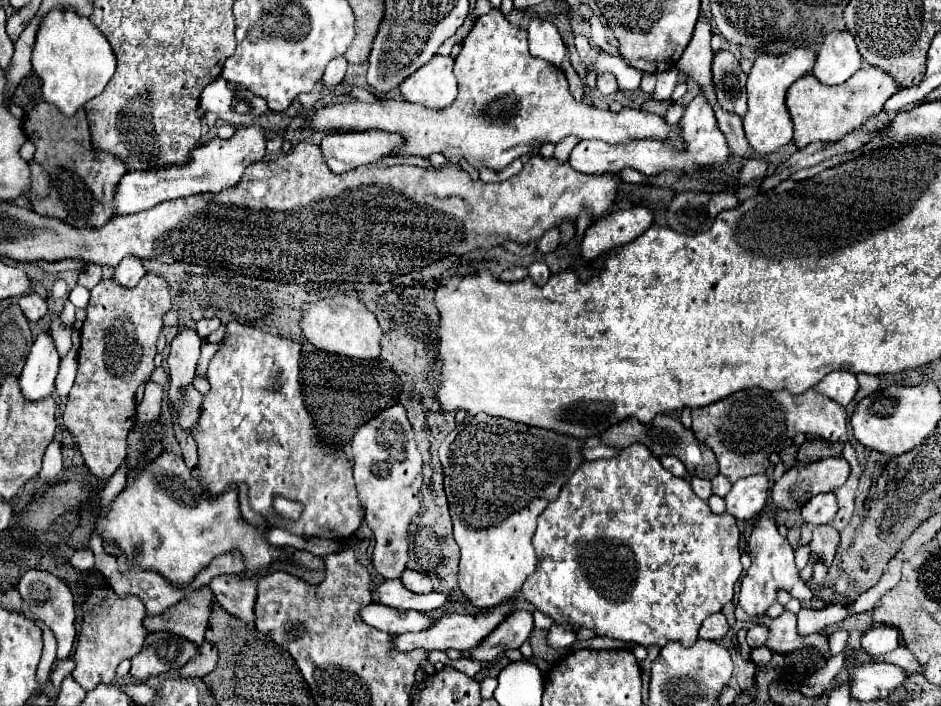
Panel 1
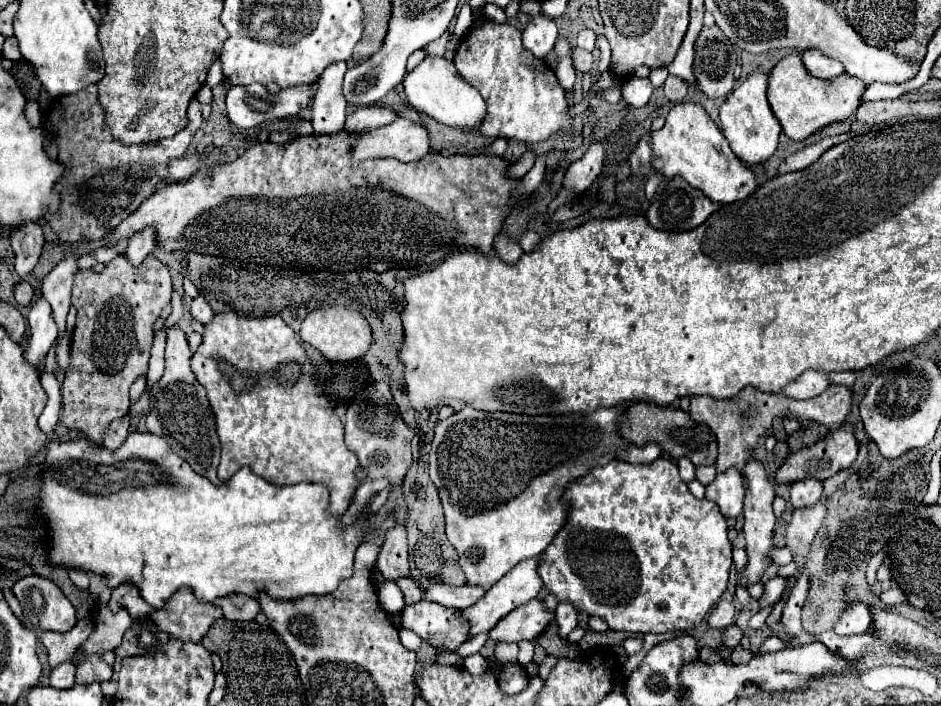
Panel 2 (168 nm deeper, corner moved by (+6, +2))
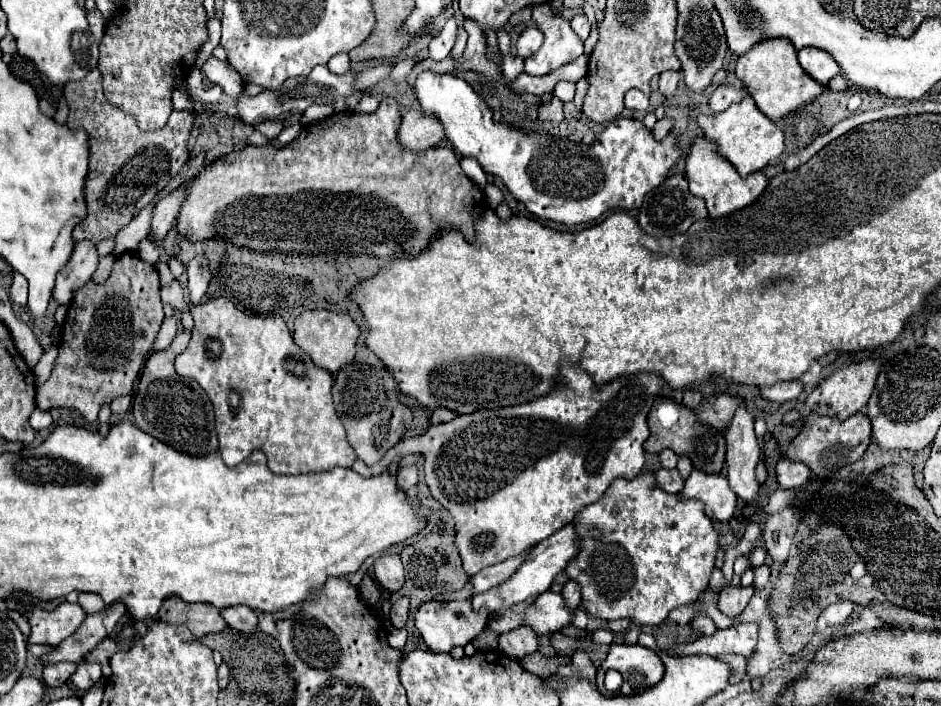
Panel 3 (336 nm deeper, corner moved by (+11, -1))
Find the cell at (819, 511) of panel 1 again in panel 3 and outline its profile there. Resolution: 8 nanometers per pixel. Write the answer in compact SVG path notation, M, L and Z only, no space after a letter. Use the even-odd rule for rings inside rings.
M782 455L782 459L776 465L776 473L778 473L778 483L784 489L792 489L792 487L800 487L804 485L804 481L808 481L810 477L810 469L800 463L800 461L792 461L790 457Z

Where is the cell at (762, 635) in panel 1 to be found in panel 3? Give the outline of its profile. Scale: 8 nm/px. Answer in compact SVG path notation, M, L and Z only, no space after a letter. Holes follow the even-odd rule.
M696 617L696 619L692 619L690 625L698 635L714 635L718 631L710 617Z

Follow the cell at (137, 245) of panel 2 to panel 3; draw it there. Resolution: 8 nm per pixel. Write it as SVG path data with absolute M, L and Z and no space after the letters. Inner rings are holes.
M178 187L174 193L170 193L158 201L158 205L154 209L154 217L152 217L152 231L148 235L152 241L156 241L156 243L162 241L164 235L172 229L172 225L176 223L176 215L184 203L184 195L186 195L186 189Z

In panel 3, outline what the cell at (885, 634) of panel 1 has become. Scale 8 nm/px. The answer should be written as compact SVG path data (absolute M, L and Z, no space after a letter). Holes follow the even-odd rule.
M852 601L832 603L820 613L820 617L816 619L816 627L822 631L828 625L842 625L854 615L854 611L856 611L856 603L852 603Z

